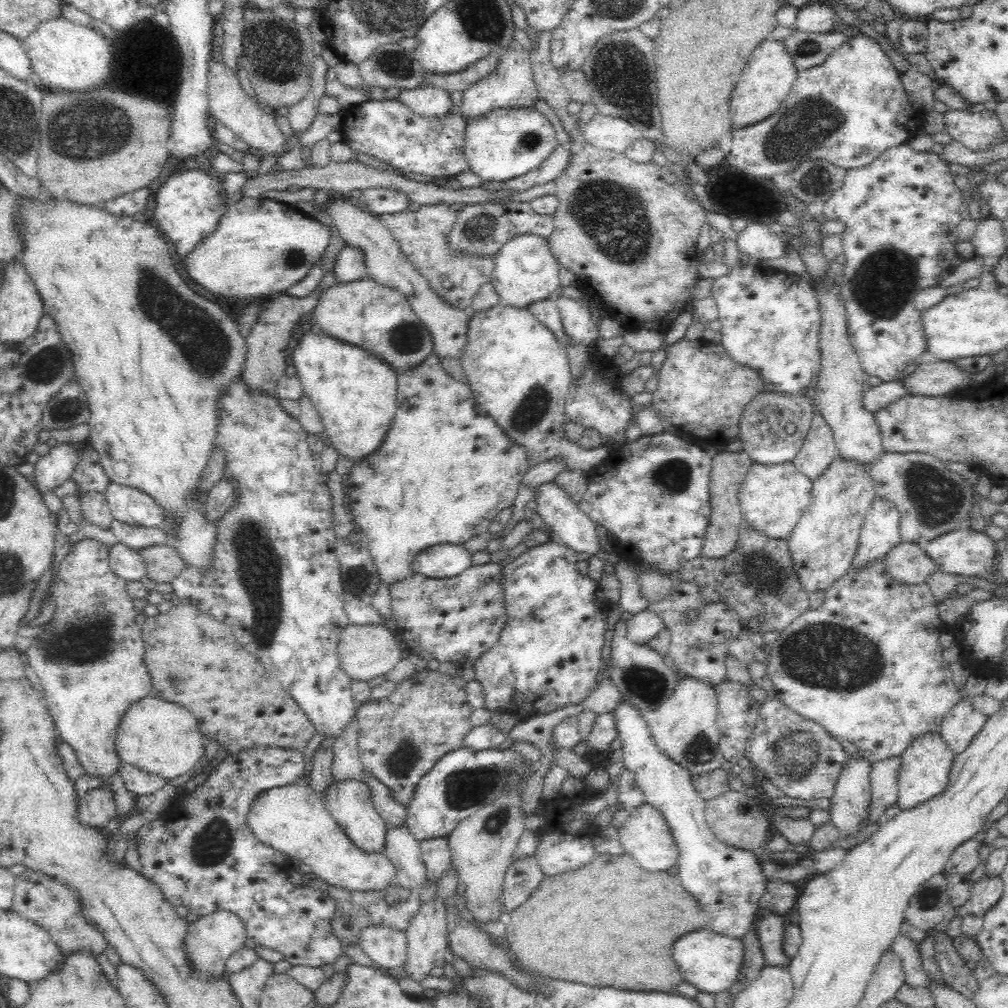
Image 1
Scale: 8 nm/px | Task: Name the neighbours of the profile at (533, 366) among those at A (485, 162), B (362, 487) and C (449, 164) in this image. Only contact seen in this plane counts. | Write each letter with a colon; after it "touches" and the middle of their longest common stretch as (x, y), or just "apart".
A: apart
B: touches (499, 426)
C: apart

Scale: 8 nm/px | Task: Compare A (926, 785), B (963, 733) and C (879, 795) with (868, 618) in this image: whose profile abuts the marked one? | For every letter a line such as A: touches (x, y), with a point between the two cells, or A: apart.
A: touches (917, 739)
B: touches (948, 710)
C: touches (885, 758)

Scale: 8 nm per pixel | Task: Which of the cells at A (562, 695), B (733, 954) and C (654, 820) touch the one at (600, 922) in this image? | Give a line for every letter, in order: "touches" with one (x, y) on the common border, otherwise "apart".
A: apart
B: touches (672, 949)
C: touches (651, 870)

